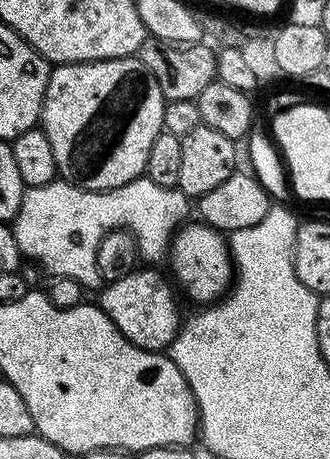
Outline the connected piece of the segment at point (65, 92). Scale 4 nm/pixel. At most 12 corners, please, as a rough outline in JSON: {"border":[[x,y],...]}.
{"border":[[137,57],[54,66],[39,123],[85,191],[142,178],[163,130]]}

